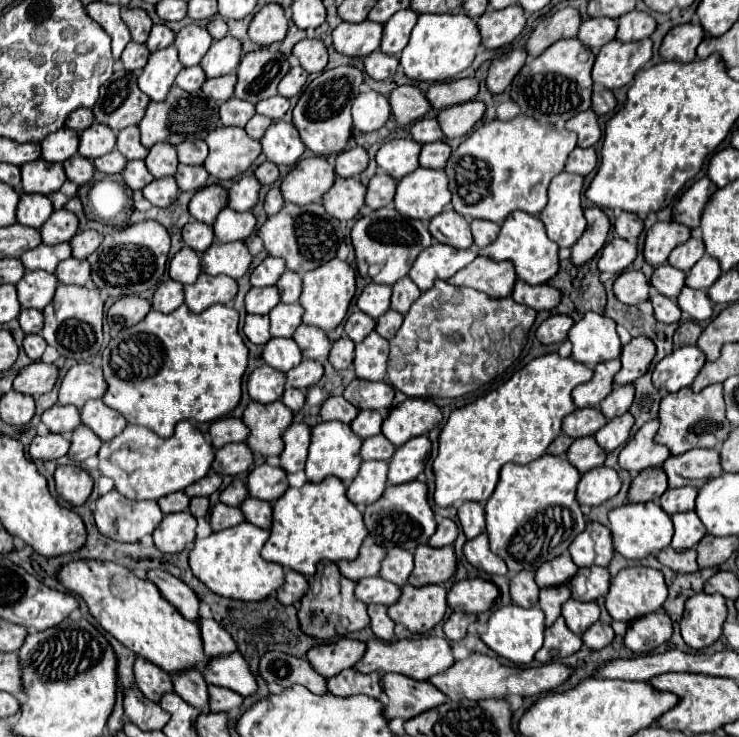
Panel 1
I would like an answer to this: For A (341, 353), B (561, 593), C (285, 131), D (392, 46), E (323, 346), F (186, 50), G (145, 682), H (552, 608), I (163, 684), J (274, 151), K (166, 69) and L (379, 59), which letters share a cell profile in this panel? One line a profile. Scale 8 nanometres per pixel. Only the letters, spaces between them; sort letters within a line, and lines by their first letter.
A
B H
C J
D
E
F
G I
K
L

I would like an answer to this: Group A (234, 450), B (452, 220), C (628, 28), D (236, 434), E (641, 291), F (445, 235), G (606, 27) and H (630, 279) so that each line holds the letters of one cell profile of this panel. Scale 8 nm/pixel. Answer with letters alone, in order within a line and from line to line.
A
B F
C
D
E H
G

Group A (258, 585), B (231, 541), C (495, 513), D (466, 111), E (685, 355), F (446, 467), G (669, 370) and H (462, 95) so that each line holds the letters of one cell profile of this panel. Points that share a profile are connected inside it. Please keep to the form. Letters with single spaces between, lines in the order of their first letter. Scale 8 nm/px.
A B
C
D
E G
F
H

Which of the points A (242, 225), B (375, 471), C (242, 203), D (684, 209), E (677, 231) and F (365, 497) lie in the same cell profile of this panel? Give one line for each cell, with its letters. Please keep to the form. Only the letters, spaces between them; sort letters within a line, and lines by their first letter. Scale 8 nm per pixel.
A
B F
C
D
E

